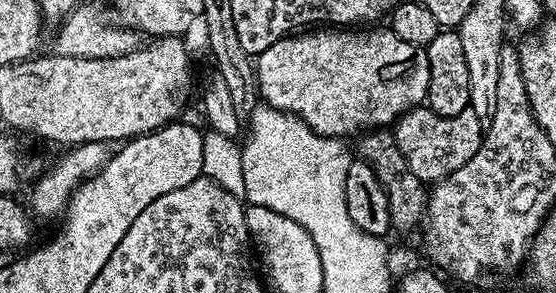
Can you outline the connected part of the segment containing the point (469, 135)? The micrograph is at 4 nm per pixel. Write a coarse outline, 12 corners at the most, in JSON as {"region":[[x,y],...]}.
{"region":[[417,107],[397,121],[414,175],[435,183],[470,161],[484,123]]}

